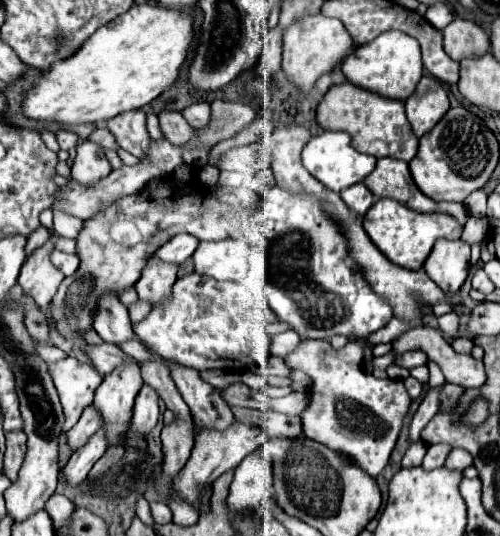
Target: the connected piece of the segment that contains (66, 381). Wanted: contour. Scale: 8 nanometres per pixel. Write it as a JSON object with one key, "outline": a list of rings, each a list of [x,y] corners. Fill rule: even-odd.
{"outline":[[[67,358],[55,364],[49,364],[55,388],[59,390],[59,398],[63,402],[63,412],[65,412],[65,426],[63,430],[69,432],[83,408],[93,404],[93,396],[97,386],[101,384],[103,376],[89,364],[79,362],[77,358]]]}

